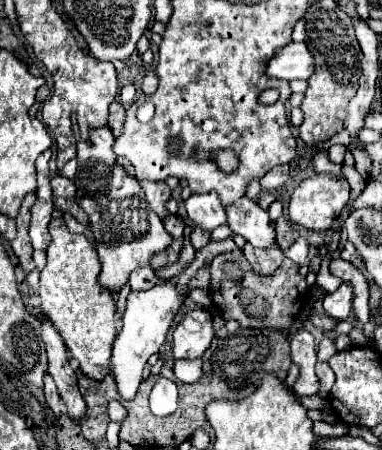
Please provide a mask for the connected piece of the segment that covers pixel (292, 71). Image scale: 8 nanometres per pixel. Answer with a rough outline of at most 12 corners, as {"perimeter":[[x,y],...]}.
{"perimeter":[[305,42],[277,50],[267,74],[307,80],[315,70]]}

